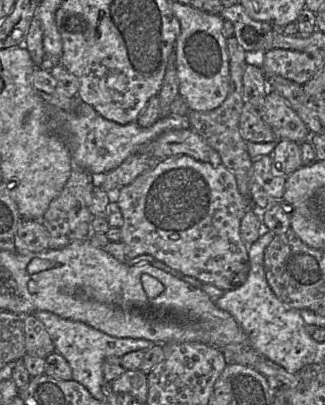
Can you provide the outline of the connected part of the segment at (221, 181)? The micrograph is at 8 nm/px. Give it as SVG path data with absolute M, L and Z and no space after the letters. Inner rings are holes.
M179 155L157 160L150 170L138 176L131 184L120 188L113 196L113 199L119 204L123 215L121 242L126 245L127 259L133 259L140 255L151 255L184 275L192 276L203 284L214 285L224 292L238 287L246 280L250 264L248 245L240 236L240 223L245 212L250 207L250 201L239 192L234 175L219 161L202 162L189 155Z

